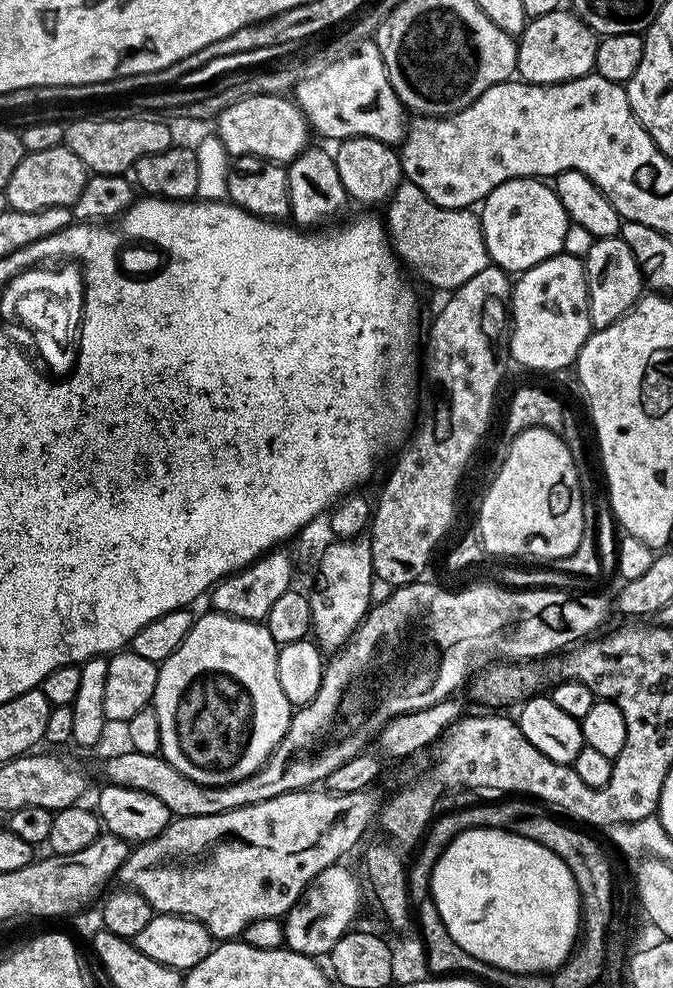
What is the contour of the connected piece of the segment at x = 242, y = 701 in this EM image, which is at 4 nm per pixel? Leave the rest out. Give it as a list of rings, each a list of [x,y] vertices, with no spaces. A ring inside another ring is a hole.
[[[215,610],[195,617],[182,646],[170,658],[160,661],[158,686],[150,705],[158,714],[160,755],[174,770],[182,770],[186,778],[194,778],[199,784],[222,786],[245,780],[268,761],[278,742],[282,742],[294,711],[278,682],[277,651],[263,623],[223,616]]]

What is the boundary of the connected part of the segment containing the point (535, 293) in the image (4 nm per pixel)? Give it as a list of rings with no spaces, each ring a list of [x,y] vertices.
[[[567,254],[551,256],[542,262],[538,262],[538,266],[528,268],[525,272],[521,272],[515,277],[514,283],[510,288],[510,335],[508,337],[507,351],[510,353],[511,359],[513,356],[522,367],[533,368],[536,372],[560,372],[563,368],[571,369],[576,363],[582,346],[587,342],[593,331],[590,314],[588,313],[588,279],[584,273],[584,261],[581,257],[569,256]]]

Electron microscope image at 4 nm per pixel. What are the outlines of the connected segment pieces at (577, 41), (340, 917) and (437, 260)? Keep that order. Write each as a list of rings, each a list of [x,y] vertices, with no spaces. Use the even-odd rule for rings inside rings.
[[[557,10],[529,19],[518,37],[516,72],[528,84],[561,84],[589,75],[596,66],[598,36],[572,10]]]
[[[337,862],[318,873],[308,883],[300,900],[283,917],[284,944],[290,951],[313,958],[327,957],[334,942],[338,942],[338,938],[342,938],[355,925],[352,923],[360,912],[362,880],[359,875],[356,877],[350,869],[343,868],[342,865],[343,863]]]
[[[401,181],[386,204],[386,232],[389,243],[397,257],[408,267],[418,271],[419,276],[430,286],[445,292],[453,292],[474,278],[479,271],[491,265],[489,252],[486,250],[485,238],[481,230],[479,215],[473,209],[440,207],[424,191],[413,183]]]

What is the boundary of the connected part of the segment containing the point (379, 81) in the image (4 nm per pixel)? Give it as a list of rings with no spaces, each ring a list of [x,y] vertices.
[[[375,39],[365,40],[351,54],[331,63],[322,74],[301,81],[294,89],[294,99],[300,113],[308,119],[309,129],[331,142],[365,136],[396,146],[404,139],[406,109],[398,94],[394,94],[394,86],[390,86]]]

